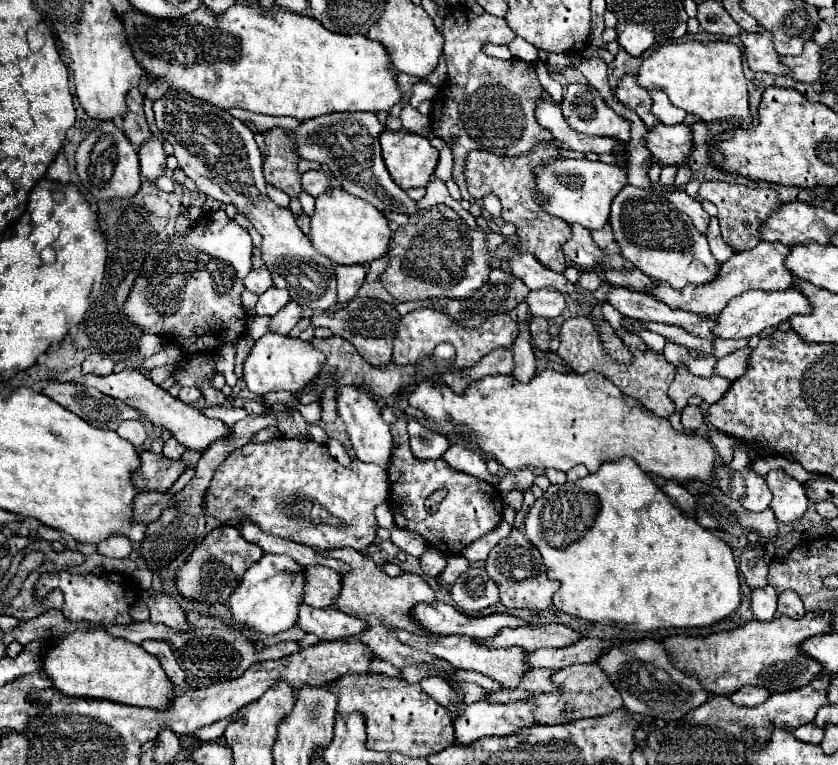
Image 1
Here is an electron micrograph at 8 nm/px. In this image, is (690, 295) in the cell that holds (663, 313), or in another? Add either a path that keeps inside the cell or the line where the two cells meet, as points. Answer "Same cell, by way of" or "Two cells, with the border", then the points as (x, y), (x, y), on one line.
Two cells, with the border (648, 293), (656, 301), (661, 301), (663, 304), (668, 305), (670, 309), (692, 312), (695, 313), (695, 316), (704, 319), (715, 318)

